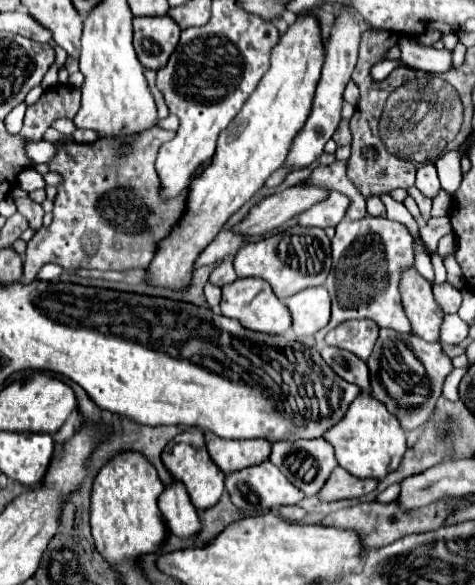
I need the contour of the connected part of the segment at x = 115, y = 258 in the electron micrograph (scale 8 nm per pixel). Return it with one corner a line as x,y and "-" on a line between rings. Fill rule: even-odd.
152,127
134,139
134,147
126,155
120,155
120,149
116,149
118,143
108,139
94,143
56,143
56,155
48,161
48,167
62,177
62,183
54,199
50,227
40,229
28,241
22,283
34,281
46,263
56,263
64,269
146,269
158,241
170,233
172,225
184,213
184,201
160,201
160,179
154,169
160,145
174,135
162,127
-
144,191
150,191
150,199
146,199

